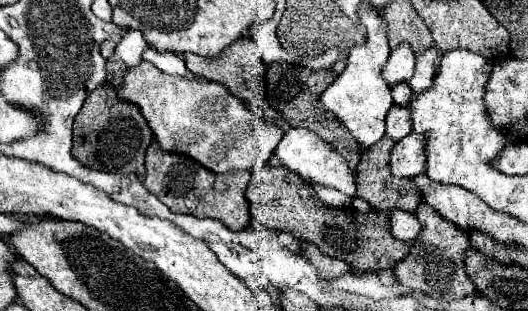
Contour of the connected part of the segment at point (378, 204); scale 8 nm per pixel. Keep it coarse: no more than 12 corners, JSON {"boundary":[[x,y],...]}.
{"boundary":[[385,135],[357,165],[357,197],[387,215],[415,213],[411,179],[387,169],[395,143]]}

